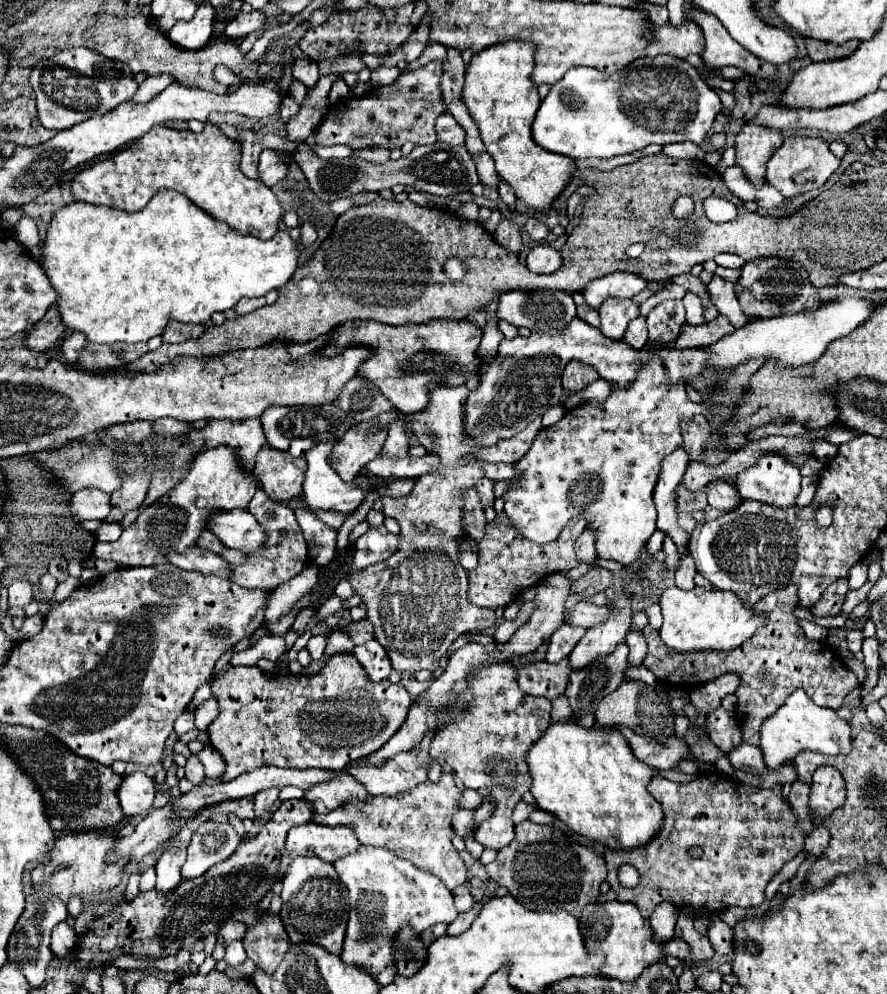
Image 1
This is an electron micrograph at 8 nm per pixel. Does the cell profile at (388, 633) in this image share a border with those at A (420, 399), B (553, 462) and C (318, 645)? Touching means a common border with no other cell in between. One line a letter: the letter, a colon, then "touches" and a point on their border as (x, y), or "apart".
A: touches (431, 393)
B: touches (529, 447)
C: apart

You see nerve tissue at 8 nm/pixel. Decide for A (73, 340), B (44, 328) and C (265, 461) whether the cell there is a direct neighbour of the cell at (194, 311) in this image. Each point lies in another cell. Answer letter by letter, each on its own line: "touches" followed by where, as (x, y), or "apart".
A: touches (82, 333)
B: touches (61, 317)
C: apart

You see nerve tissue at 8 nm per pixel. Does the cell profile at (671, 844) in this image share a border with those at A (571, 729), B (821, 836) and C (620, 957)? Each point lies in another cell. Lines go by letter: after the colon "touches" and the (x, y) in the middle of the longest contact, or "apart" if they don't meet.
A: touches (659, 827)
B: touches (804, 842)
C: touches (636, 905)

